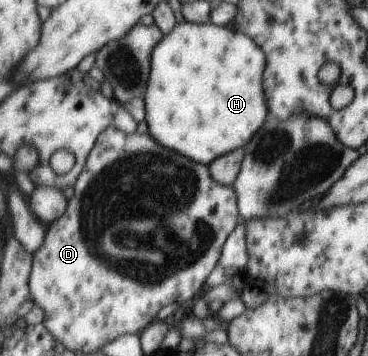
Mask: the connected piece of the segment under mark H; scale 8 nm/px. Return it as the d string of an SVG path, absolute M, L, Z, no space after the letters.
M182 21L181 23L176 23L176 27L174 27L170 33L163 33L162 39L160 39L160 41L156 43L156 47L152 49L150 75L148 75L148 85L146 85L146 91L144 93L144 119L148 125L147 134L150 135L150 137L156 137L156 141L160 141L160 145L168 145L168 149L172 151L176 149L176 153L184 153L187 158L192 157L192 161L210 167L214 160L218 160L220 156L228 153L228 151L234 151L234 149L244 147L244 145L254 137L254 131L258 131L258 129L264 125L266 115L268 115L266 97L264 97L264 87L262 87L264 69L266 69L264 51L245 33L238 33L237 31L228 29L226 26L217 26L211 22L190 23Z

